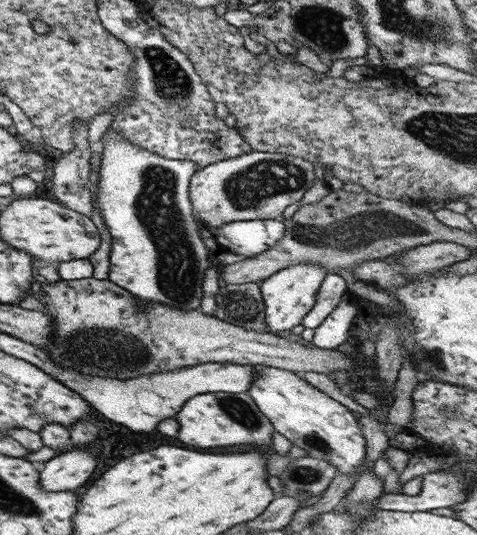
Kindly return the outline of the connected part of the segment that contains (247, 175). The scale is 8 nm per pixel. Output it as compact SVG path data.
M251 150L237 157L222 159L198 169L189 180L188 199L196 219L211 227L221 227L223 223L246 222L255 219L280 219L283 210L295 201L299 202L303 194L313 185L312 163L300 157Z

